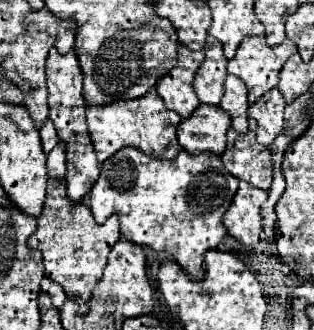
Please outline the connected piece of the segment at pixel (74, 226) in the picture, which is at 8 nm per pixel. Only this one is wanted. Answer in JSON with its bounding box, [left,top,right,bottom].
[28,144,120,314]

